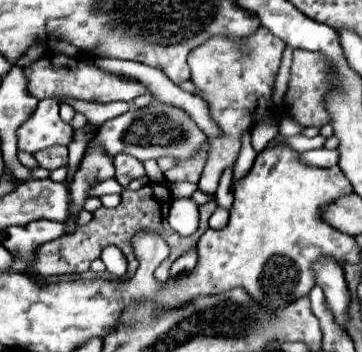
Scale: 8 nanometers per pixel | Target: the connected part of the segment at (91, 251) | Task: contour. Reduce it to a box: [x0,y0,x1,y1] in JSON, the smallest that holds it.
[32,184,217,280]

